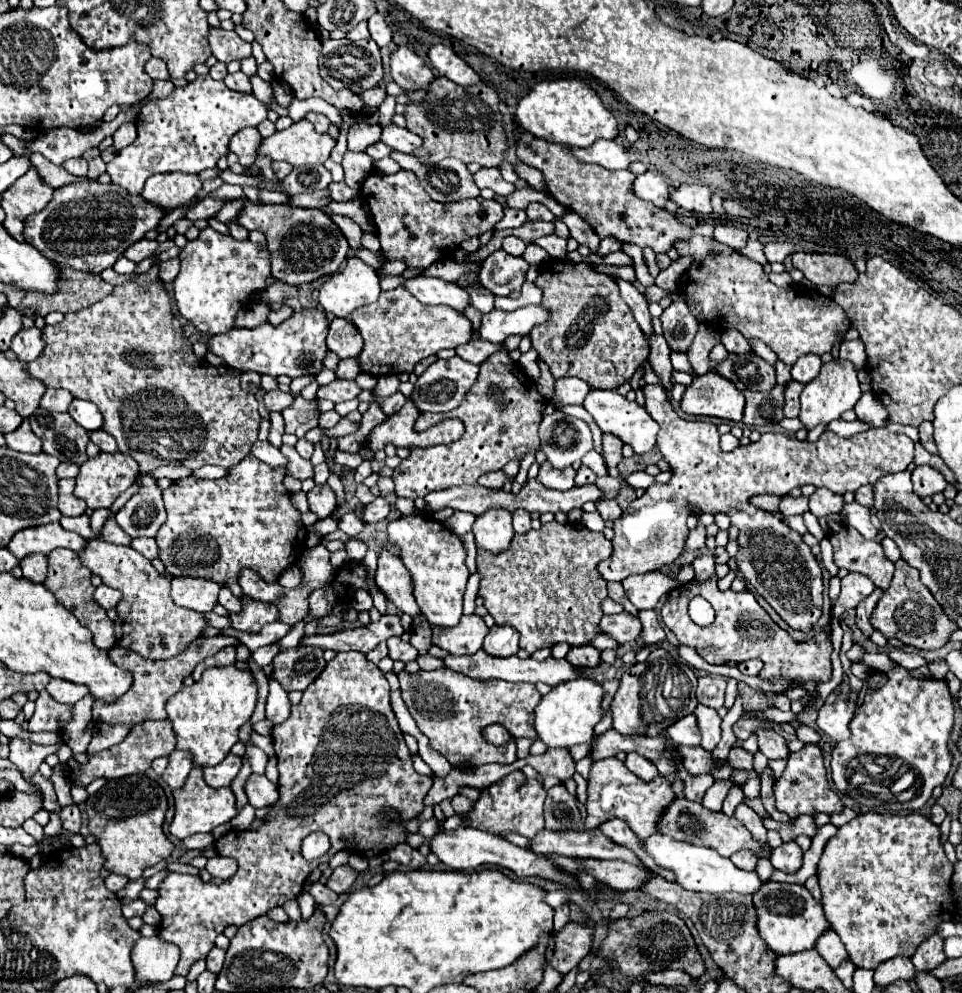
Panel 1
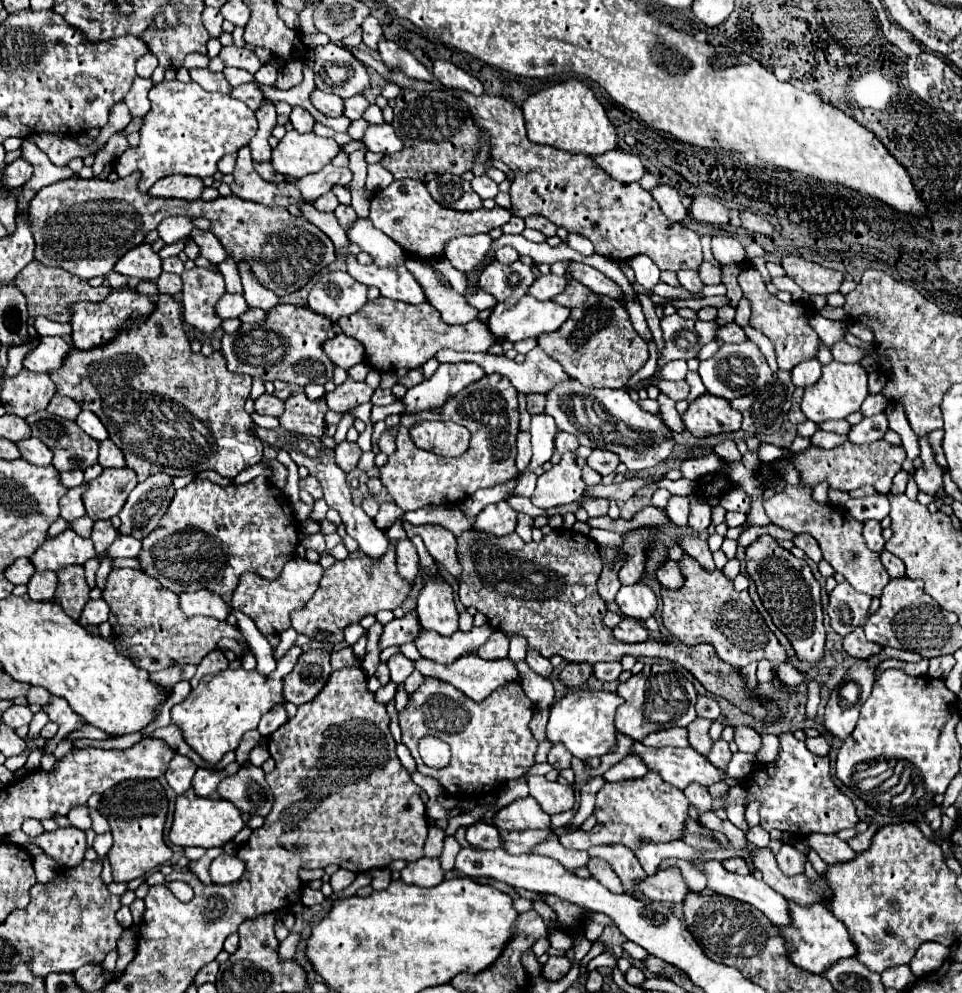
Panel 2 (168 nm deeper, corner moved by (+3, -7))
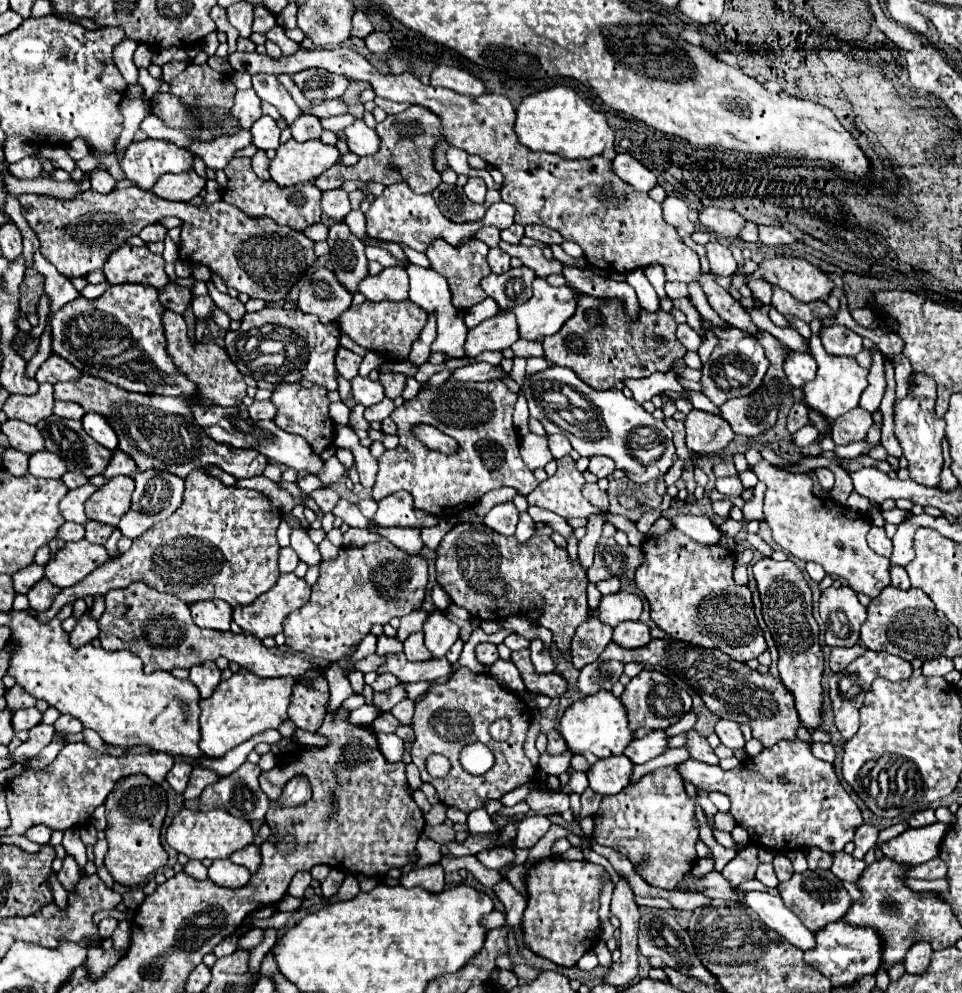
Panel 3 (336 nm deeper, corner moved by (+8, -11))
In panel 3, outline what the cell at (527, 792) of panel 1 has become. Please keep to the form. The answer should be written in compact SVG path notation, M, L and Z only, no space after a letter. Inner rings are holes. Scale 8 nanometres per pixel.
M528 816L524 820L520 820L518 824L518 834L516 834L516 848L532 848L550 828L550 820L548 816Z

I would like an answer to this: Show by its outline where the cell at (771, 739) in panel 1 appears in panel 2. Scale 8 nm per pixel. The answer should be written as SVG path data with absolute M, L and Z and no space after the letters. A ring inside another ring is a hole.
M737 726L735 728L735 742L737 742L741 752L759 754L759 750L761 750L761 736L759 736L759 732L755 732L749 726Z

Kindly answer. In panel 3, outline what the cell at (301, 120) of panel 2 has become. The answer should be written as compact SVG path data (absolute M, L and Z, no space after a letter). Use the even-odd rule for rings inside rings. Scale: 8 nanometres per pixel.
M254 74L252 76L252 84L254 84L254 90L256 94L270 102L272 106L278 108L278 112L282 114L282 118L292 124L298 114L300 114L300 108L296 106L296 102L292 100L292 96L288 94L288 90L278 82L276 76L270 76L270 74Z

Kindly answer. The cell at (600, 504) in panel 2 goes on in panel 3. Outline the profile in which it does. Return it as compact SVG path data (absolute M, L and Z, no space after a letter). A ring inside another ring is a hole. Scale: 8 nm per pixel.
M584 484L582 494L586 500L590 500L598 508L608 508L608 494L598 488L598 484Z

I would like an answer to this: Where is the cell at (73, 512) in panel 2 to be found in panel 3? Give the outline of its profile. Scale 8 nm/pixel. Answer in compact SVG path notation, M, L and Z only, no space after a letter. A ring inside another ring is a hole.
M84 484L76 490L70 490L64 500L60 502L60 512L64 516L64 520L68 522L76 522L76 524L86 524L86 514L84 514L84 502L98 490L98 486L94 484Z

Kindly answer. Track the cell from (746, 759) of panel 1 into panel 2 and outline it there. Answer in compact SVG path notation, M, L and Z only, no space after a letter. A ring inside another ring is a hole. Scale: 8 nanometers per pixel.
M717 740L711 754L709 754L709 762L719 768L719 770L727 770L727 764L731 760L731 750L729 750L729 744L725 740Z

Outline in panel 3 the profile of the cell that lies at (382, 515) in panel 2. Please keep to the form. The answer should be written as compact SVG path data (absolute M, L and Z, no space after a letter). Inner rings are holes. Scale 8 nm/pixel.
M396 492L394 496L380 500L374 520L380 526L400 526L400 528L430 528L438 524L436 516L430 516L414 508L410 492Z

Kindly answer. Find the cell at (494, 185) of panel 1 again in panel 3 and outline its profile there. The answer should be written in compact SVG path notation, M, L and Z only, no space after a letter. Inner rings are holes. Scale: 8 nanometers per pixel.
M468 178L466 186L464 186L466 196L476 202L476 204L484 204L484 194L486 194L486 184L482 178Z

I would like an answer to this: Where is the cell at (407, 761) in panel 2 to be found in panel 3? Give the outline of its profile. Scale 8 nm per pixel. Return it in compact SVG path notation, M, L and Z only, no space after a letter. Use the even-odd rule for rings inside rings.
M376 732L376 740L378 740L378 748L382 750L382 756L388 762L400 762L402 754L404 754L404 742L396 736L396 734L382 734Z

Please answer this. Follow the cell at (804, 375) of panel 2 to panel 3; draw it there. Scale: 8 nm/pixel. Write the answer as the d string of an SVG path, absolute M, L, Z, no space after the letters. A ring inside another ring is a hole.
M792 352L784 362L784 372L794 388L802 388L816 378L816 360L810 352Z

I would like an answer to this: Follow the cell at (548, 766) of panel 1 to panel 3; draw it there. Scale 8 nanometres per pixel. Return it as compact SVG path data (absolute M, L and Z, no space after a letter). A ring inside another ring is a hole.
M550 730L546 736L548 736L548 754L562 754L562 752L566 752L566 742L562 740L558 730Z

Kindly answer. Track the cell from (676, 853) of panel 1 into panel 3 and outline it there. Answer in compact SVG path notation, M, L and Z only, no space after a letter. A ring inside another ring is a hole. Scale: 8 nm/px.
M746 892L744 904L752 908L768 928L776 930L782 938L786 938L796 948L800 950L816 948L814 932L810 932L802 924L802 920L784 906L780 896L770 892Z

